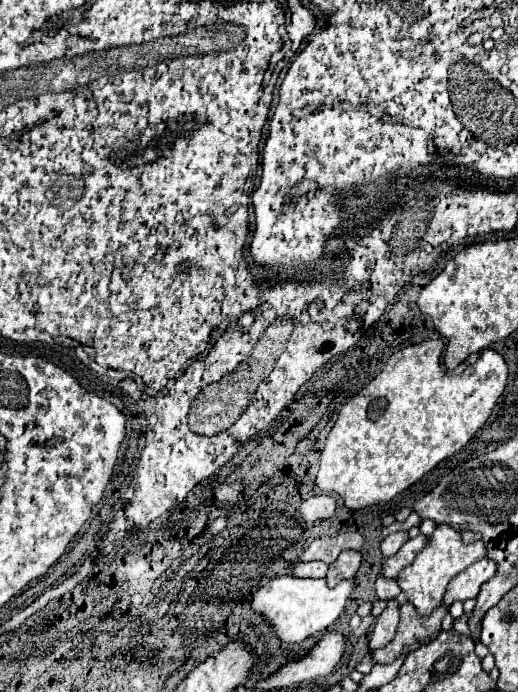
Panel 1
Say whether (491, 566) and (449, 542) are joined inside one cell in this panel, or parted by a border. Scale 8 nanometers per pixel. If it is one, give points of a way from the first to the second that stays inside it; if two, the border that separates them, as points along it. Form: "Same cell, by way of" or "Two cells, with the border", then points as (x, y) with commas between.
Two cells, with the border (444, 606), (444, 600), (447, 598), (448, 588), (452, 580), (467, 569), (467, 567), (473, 566), (473, 563), (487, 556)

